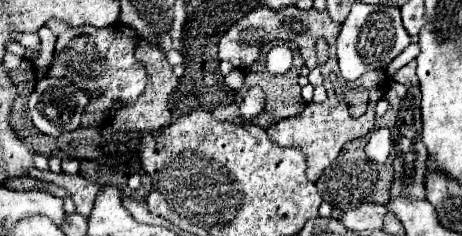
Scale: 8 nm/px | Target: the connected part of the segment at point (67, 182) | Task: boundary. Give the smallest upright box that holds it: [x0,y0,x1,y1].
[30,170,100,218]

